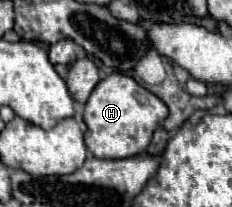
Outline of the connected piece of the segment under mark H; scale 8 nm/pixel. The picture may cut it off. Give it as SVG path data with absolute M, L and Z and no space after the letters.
M111 73L97 83L91 97L85 103L85 145L99 159L127 159L143 153L151 143L153 131L159 127L159 121L169 115L167 105L141 87L133 77L123 73Z

